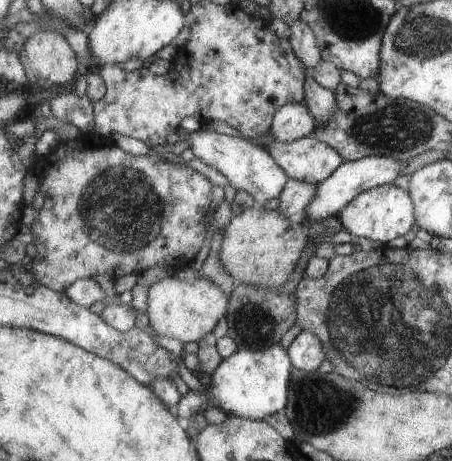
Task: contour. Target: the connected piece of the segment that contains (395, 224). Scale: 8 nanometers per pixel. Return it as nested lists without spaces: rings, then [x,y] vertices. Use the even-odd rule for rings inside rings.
[[[392,183],[362,192],[340,214],[344,229],[351,237],[378,241],[385,246],[390,240],[399,236],[404,237],[414,228],[414,222],[417,223],[415,212],[415,201],[410,192]]]

